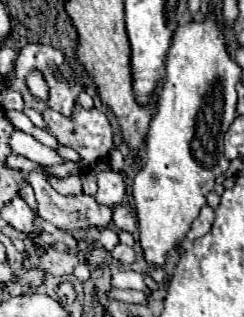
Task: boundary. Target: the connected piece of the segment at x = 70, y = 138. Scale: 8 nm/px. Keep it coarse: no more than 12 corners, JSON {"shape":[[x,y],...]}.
{"shape":[[75,103],[71,117],[43,111],[45,131],[81,161],[45,167],[59,179],[107,159],[111,123]]}

